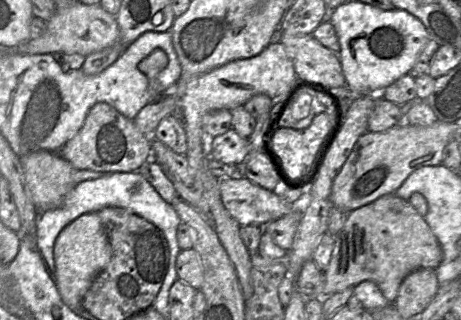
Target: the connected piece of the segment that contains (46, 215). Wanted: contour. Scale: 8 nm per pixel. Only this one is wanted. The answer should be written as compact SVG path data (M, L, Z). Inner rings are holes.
M139 171L114 172L105 174L98 179L84 180L78 183L68 192L61 205L38 213L35 226L36 246L53 279L55 271L54 245L59 233L81 215L98 212L109 206L131 210L161 229L169 244L170 259L177 260L177 256L181 252L177 240L177 230L182 221L173 206L158 194Z

